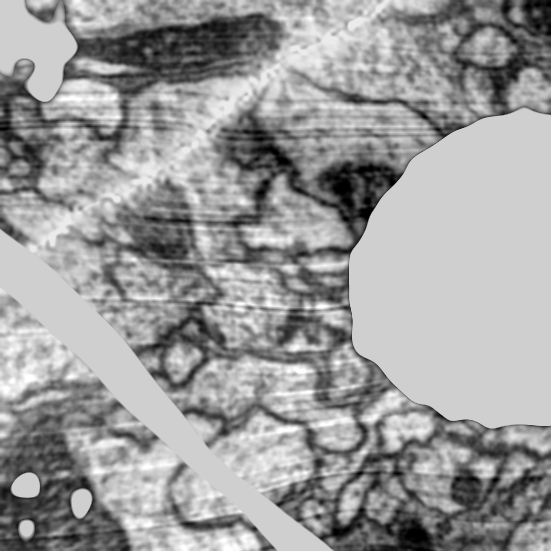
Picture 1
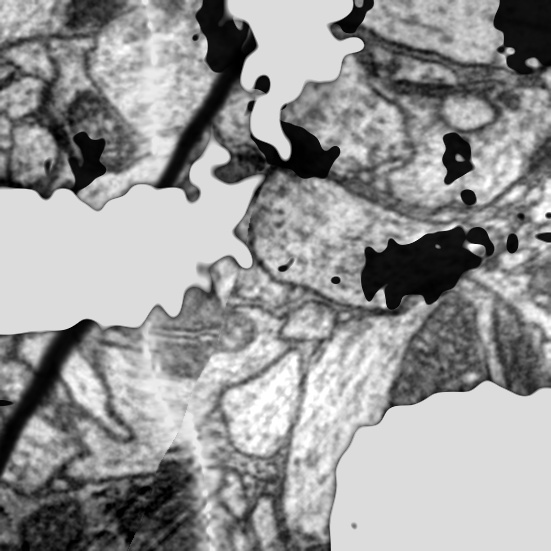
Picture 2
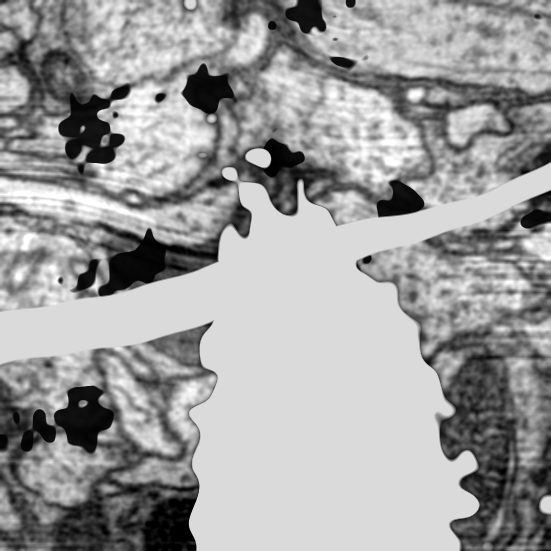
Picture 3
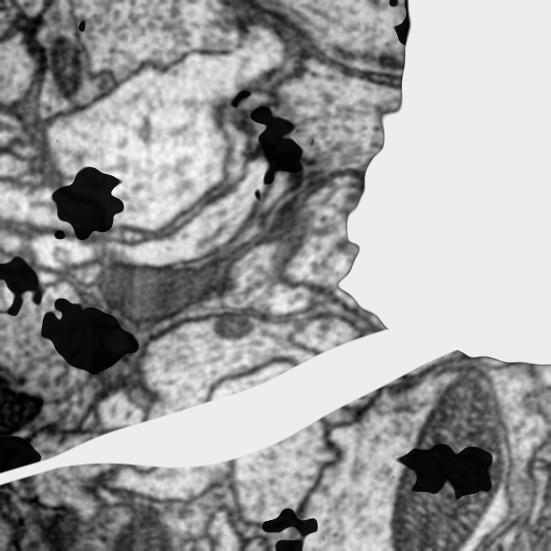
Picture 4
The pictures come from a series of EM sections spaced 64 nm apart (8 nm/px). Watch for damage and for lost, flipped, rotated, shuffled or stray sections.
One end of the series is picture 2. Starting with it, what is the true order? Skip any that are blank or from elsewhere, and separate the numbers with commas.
2, 3, 4, 1

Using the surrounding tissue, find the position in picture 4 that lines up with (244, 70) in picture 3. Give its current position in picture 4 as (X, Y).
(251, 73)

